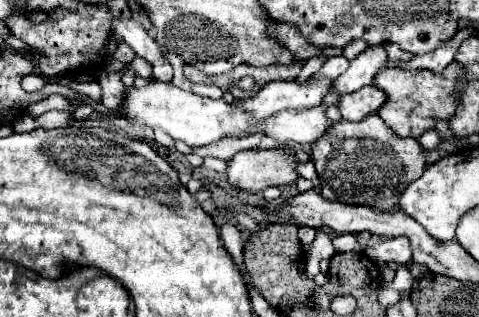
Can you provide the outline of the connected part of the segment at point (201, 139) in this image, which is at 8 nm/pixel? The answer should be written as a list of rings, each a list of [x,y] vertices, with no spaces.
[[[150,81],[144,87],[126,87],[124,99],[122,99],[120,107],[116,109],[116,115],[122,115],[128,121],[138,123],[138,125],[162,129],[172,139],[184,141],[190,147],[210,145],[214,141],[228,137],[228,135],[242,137],[244,131],[254,133],[252,115],[244,113],[242,109],[230,107],[224,99],[200,97],[200,95],[190,93],[190,91],[178,89],[172,83],[160,83],[160,81]]]

